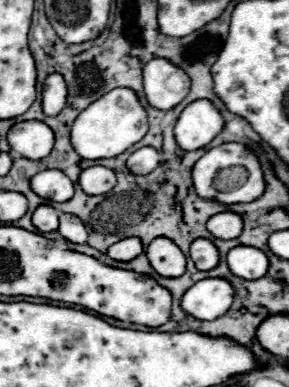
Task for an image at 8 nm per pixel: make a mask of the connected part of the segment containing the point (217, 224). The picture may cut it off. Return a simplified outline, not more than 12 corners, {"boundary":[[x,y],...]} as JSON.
{"boundary":[[232,211],[210,217],[206,229],[218,239],[236,239],[242,219]]}

